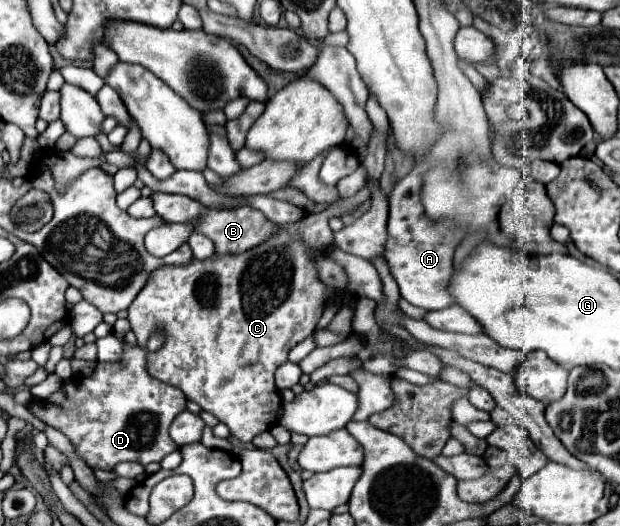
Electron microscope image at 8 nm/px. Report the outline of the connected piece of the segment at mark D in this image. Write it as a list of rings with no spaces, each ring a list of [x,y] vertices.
[[[157,335],[145,347],[125,345],[121,361],[113,365],[99,363],[91,377],[75,377],[77,381],[63,385],[47,401],[35,403],[35,417],[65,433],[91,469],[111,471],[121,461],[137,461],[141,465],[161,461],[179,449],[169,435],[169,425],[185,409],[187,399],[181,389],[149,377],[145,369],[147,355],[153,349],[159,350],[159,345],[161,339]]]

